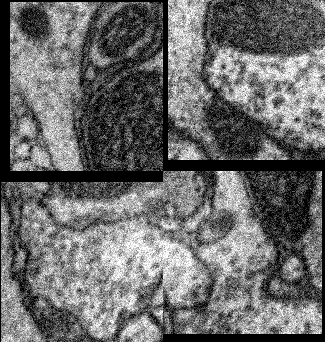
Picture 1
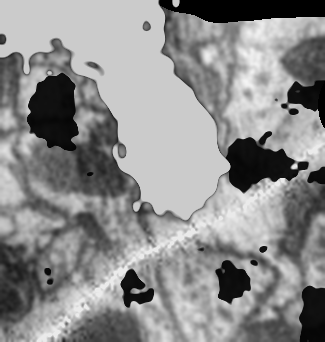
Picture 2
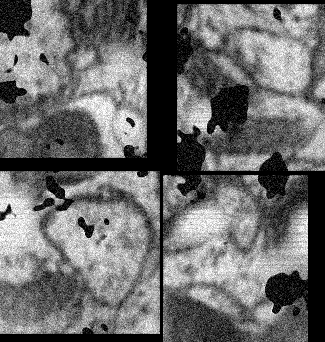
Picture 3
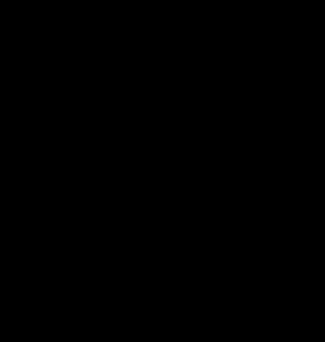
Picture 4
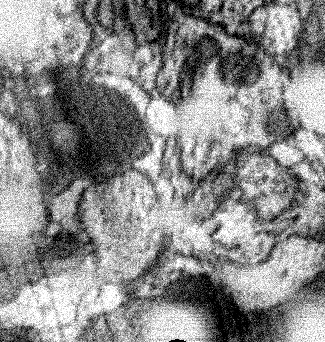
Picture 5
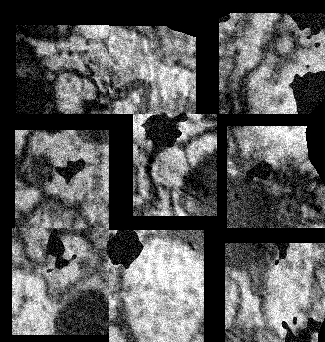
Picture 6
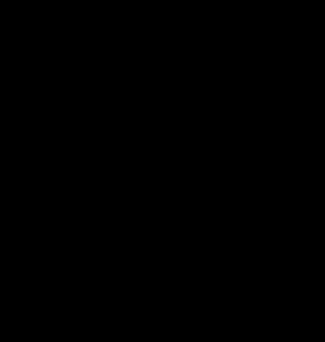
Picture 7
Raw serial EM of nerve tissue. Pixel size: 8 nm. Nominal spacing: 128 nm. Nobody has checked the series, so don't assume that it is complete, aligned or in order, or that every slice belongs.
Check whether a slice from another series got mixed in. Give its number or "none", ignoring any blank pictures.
1

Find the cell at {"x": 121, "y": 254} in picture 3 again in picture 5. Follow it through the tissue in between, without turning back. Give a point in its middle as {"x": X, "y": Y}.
{"x": 125, "y": 216}

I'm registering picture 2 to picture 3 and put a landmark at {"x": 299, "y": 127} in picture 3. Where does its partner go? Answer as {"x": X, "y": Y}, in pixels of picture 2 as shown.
{"x": 35, "y": 162}

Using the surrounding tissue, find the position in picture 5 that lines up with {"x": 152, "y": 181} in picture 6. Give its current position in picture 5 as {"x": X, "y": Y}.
{"x": 180, "y": 136}

